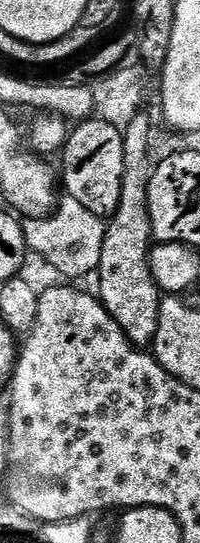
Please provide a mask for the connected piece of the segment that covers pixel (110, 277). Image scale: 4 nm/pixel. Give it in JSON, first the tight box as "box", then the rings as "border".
{"box":[95,112,163,348],"border":[[[140,112],[123,130],[122,196],[119,199],[118,210],[108,219],[103,240],[103,252],[95,273],[97,297],[105,305],[107,312],[111,312],[115,324],[119,324],[119,328],[123,328],[127,340],[131,340],[134,346],[142,348],[148,347],[156,338],[156,329],[159,328],[160,304],[163,299],[163,291],[158,288],[149,267],[149,252],[155,245],[153,225],[149,215],[149,180],[153,176],[155,166],[152,161],[149,163],[149,137],[153,134],[153,126],[149,123],[146,114]]]}

